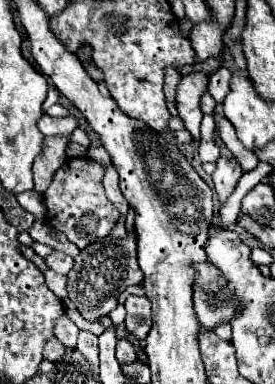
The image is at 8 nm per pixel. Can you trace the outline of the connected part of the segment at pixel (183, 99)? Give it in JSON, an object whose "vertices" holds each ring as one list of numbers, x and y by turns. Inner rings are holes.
{"vertices":[[193,71,189,75,183,75,183,81,177,87,177,109,181,119,185,121,187,131,193,135,195,141,199,141,199,123,201,123,201,109,199,109,199,99,209,83,207,73]]}

